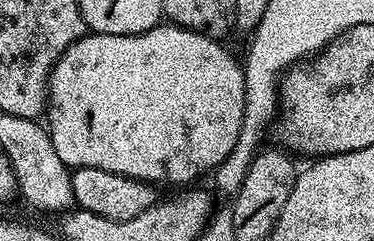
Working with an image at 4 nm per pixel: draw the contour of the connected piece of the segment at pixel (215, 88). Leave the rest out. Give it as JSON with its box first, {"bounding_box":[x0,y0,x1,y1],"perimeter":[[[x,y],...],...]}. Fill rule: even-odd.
{"bounding_box":[48,23,246,187],"perimeter":[[[159,23],[154,26],[153,29],[144,31],[143,33],[133,33],[132,35],[112,35],[111,33],[95,33],[93,31],[87,32],[80,40],[76,43],[72,43],[64,51],[64,55],[60,55],[60,59],[55,63],[54,69],[50,73],[50,87],[48,90],[48,132],[52,143],[56,147],[56,155],[60,155],[60,159],[64,159],[64,163],[71,167],[80,168],[99,168],[100,171],[112,172],[116,175],[128,176],[133,180],[140,180],[144,182],[153,183],[155,186],[161,187],[160,185],[182,185],[178,187],[186,187],[194,181],[197,177],[202,177],[209,174],[215,169],[220,163],[224,163],[224,159],[228,159],[228,151],[232,151],[232,147],[236,147],[236,139],[240,135],[240,127],[242,126],[242,120],[244,119],[244,79],[246,74],[244,72],[244,65],[241,60],[238,61],[225,49],[221,40],[213,37],[205,37],[202,33],[197,33],[191,29],[185,29],[179,25],[173,23]]]}

